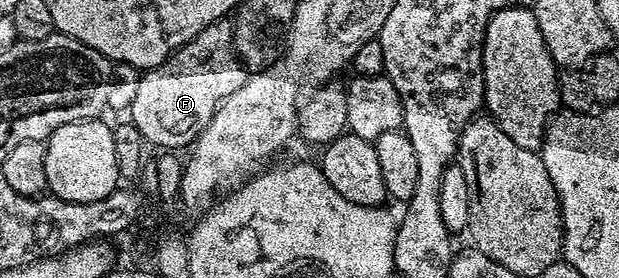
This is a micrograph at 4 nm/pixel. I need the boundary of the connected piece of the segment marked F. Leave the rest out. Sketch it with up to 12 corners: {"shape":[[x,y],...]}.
{"shape":[[213,22],[143,73],[128,111],[151,147],[189,147],[247,77]]}

